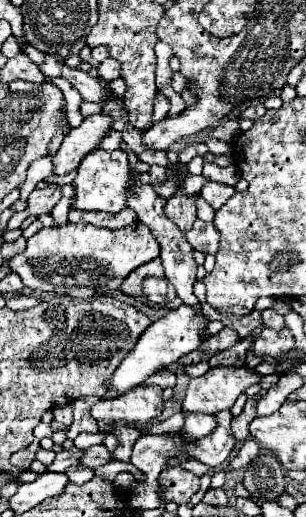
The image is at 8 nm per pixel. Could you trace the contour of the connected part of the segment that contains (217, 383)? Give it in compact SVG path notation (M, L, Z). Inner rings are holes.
M215 367L205 375L191 379L183 401L183 411L201 411L203 393L245 393L253 383L259 383L261 375L247 367Z

